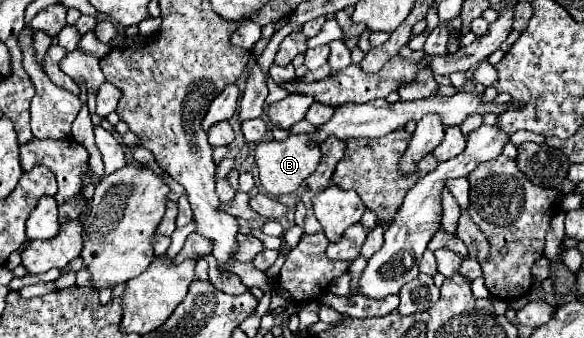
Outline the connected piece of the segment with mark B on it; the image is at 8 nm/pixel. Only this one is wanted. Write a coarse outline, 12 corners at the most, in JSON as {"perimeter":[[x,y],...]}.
{"perimeter":[[309,134],[255,144],[267,196],[295,192],[321,150]]}

